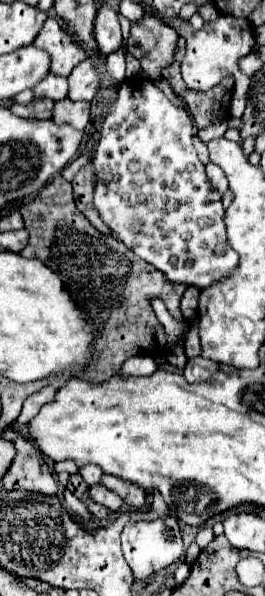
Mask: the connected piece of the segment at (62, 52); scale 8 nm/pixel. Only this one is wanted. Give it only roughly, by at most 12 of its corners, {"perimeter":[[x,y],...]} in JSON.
{"perimeter":[[54,18],[34,44],[52,56],[50,72],[68,76],[88,58]]}

